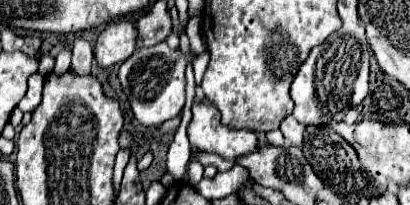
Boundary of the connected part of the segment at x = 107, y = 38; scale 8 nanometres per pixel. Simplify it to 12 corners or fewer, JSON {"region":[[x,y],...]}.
{"region":[[128,18],[110,22],[94,44],[100,68],[134,52],[136,30]]}

